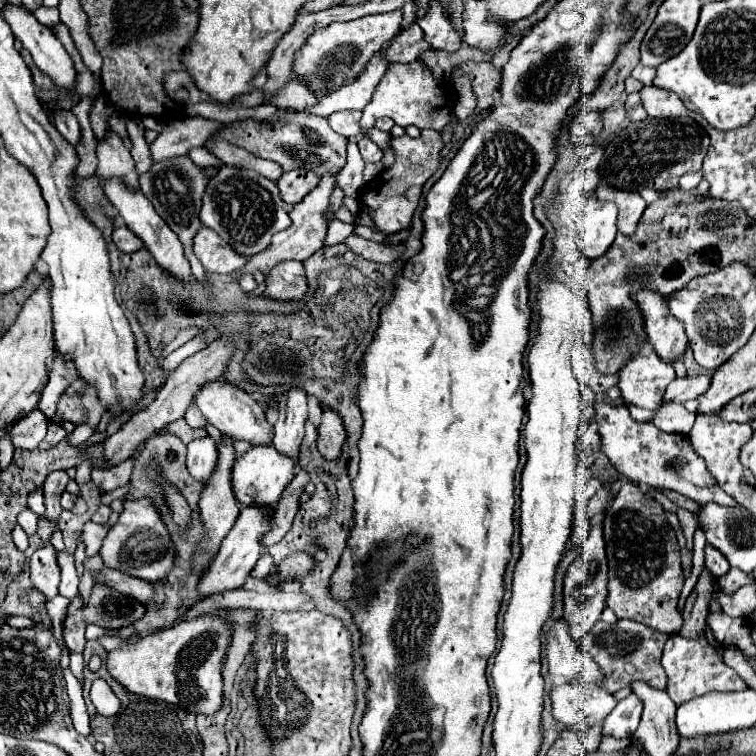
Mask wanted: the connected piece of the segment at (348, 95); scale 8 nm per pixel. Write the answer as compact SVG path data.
M377 51L367 63L367 69L353 83L347 83L341 89L321 97L313 109L307 109L307 113L329 117L333 111L343 111L343 109L361 111L371 101L371 95L381 77L385 75L385 71L387 71L387 61L383 57L383 51Z

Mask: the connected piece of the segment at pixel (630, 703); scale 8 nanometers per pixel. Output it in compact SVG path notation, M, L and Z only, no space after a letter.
M635 693L627 695L617 703L617 709L605 719L601 737L609 737L609 735L615 739L631 737L639 725L641 711L643 711L643 703L639 701L639 697Z

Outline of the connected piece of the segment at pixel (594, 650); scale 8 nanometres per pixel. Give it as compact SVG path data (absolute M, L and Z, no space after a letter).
M619 619L617 623L609 625L603 621L597 621L587 635L579 641L579 649L589 655L605 673L605 689L609 693L619 691L621 687L627 687L635 681L645 681L653 689L665 689L667 675L661 667L661 651L669 635L659 633L655 629L647 629L643 623Z

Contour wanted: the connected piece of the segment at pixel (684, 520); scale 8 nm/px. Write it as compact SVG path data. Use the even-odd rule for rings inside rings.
M679 509L679 511L677 511L677 517L679 517L679 525L681 525L681 529L683 529L685 541L687 541L687 551L691 553L691 551L693 551L693 533L695 533L695 529L699 527L699 519L697 519L695 513L685 511L685 509Z

